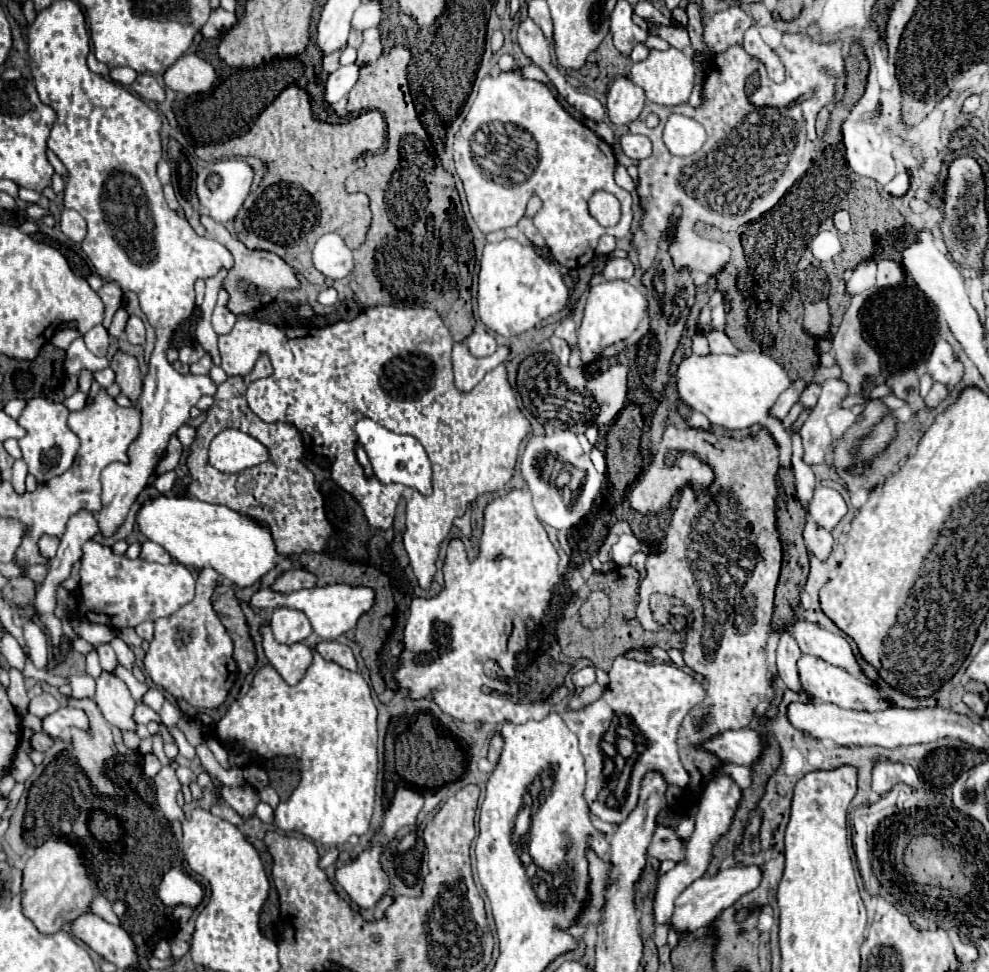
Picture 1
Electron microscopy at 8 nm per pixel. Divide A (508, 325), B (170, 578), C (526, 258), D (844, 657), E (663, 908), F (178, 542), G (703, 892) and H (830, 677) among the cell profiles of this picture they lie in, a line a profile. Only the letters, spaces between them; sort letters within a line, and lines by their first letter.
A C
B
D
E
F
G
H

